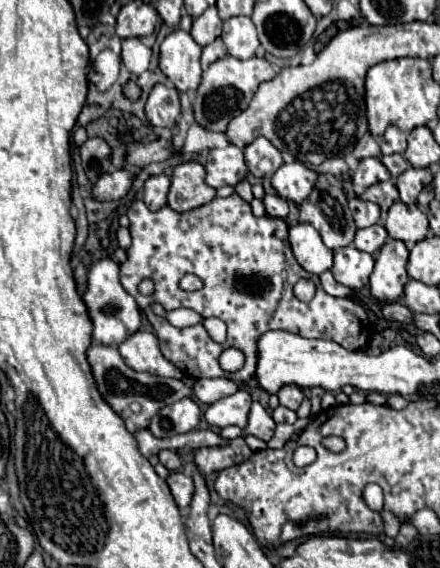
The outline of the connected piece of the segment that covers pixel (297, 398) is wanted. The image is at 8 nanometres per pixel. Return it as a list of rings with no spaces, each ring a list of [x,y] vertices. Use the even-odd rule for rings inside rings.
[[[282,386],[278,390],[278,398],[280,398],[280,404],[290,408],[290,410],[298,410],[300,402],[304,400],[304,394],[298,386]]]

